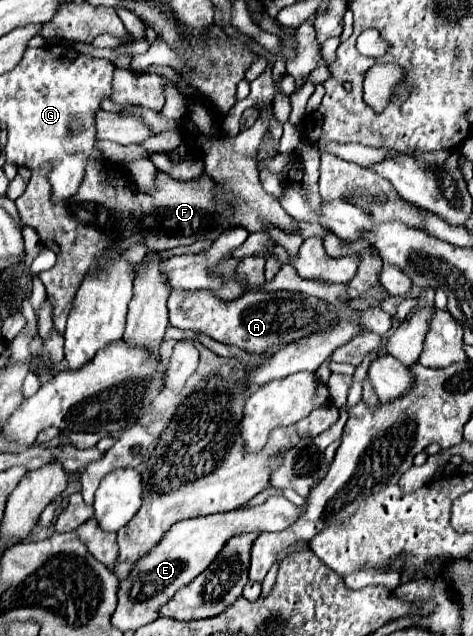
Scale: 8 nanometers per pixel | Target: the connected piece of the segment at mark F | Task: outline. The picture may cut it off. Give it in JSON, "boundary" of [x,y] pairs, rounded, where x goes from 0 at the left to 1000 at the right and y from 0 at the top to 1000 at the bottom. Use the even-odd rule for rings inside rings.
{"boundary":[[[190,252],[165,302],[152,311],[118,321],[110,314],[110,292],[101,286],[106,261],[93,258],[63,270],[68,280],[59,296],[34,314],[34,324],[47,352],[72,358],[97,390],[114,393],[114,381],[127,390],[114,393],[123,403],[118,418],[80,431],[114,481],[110,497],[114,516],[123,522],[140,519],[140,500],[152,487],[152,472],[186,425],[199,425],[228,396],[271,393],[288,384],[309,384],[313,393],[364,393],[414,377],[457,377],[469,362],[486,358],[478,355],[486,330],[452,321],[457,299],[431,299],[431,289],[406,283],[368,283],[338,267],[326,283],[326,299],[300,302],[288,296],[275,277],[245,267],[233,280],[220,261]]]}

